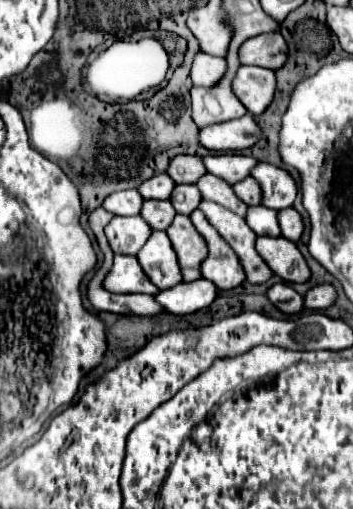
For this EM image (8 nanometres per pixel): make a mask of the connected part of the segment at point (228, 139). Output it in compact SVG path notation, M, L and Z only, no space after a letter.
M250 113L240 119L210 125L200 129L200 143L212 151L240 151L256 145L262 139L262 129Z

